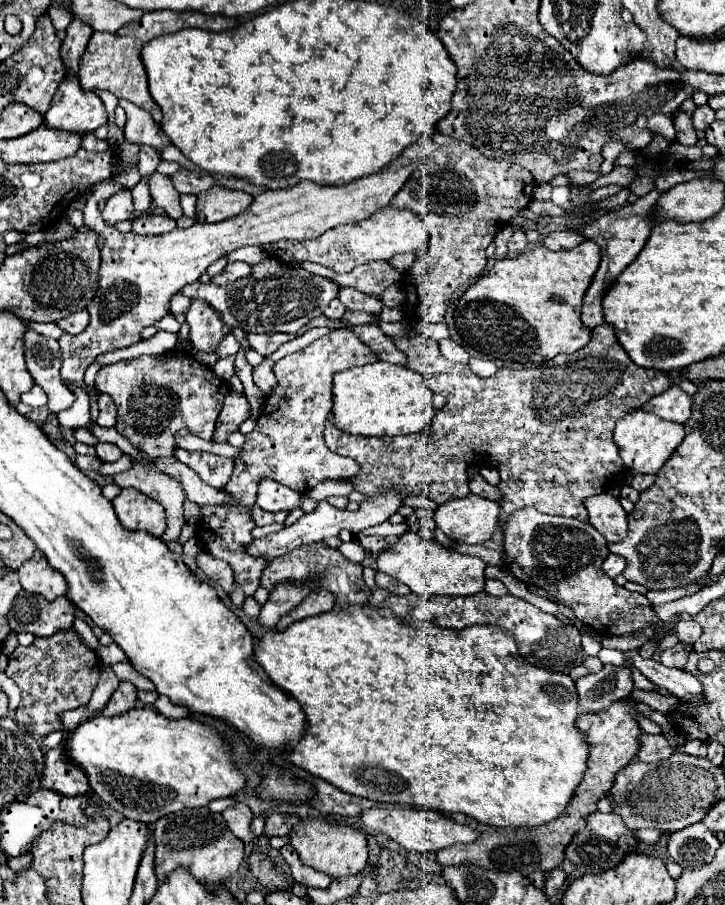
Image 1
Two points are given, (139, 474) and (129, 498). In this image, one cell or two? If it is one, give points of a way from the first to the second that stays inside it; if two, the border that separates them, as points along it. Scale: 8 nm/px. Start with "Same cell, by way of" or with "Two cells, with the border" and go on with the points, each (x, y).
Two cells, with the border (122, 489), (138, 489), (140, 493), (150, 497), (150, 499), (154, 499), (154, 501), (158, 501), (164, 507), (167, 529), (161, 538)

